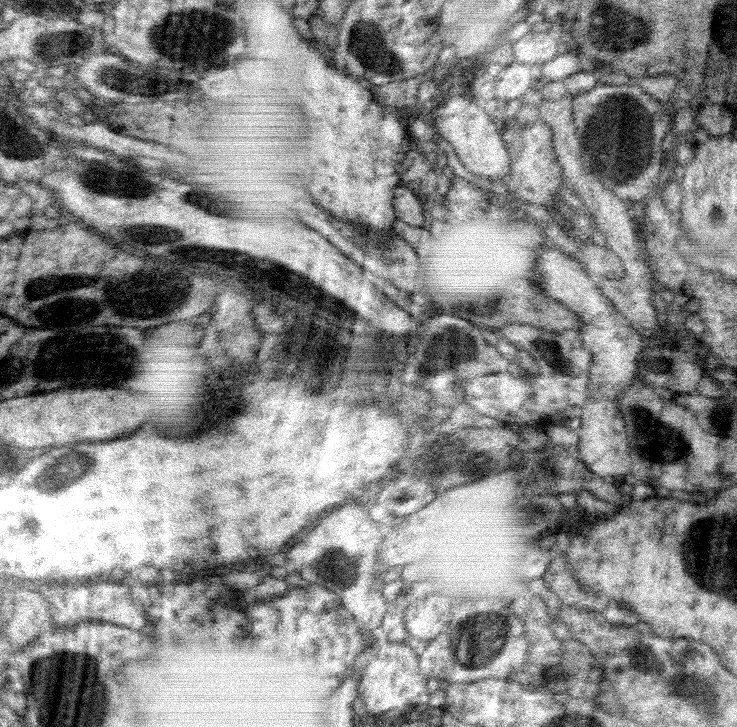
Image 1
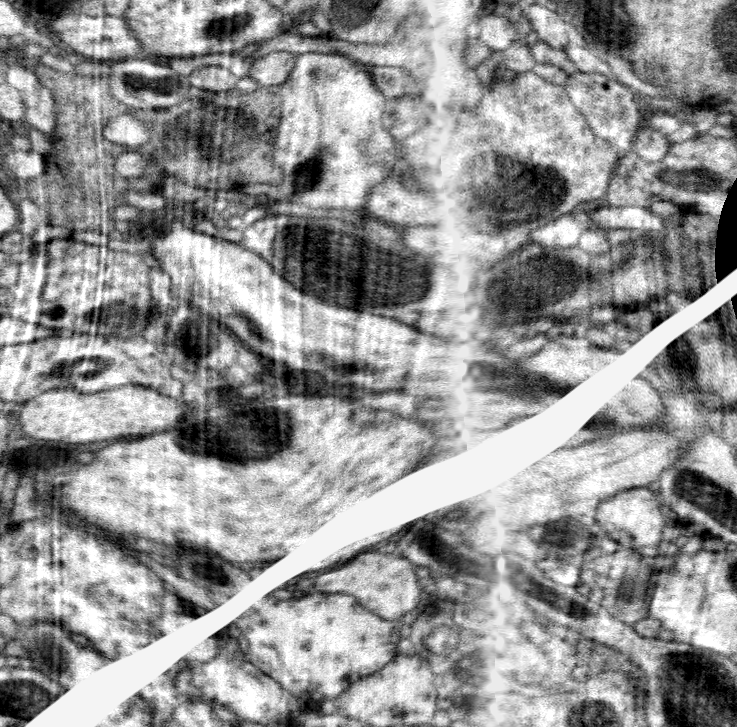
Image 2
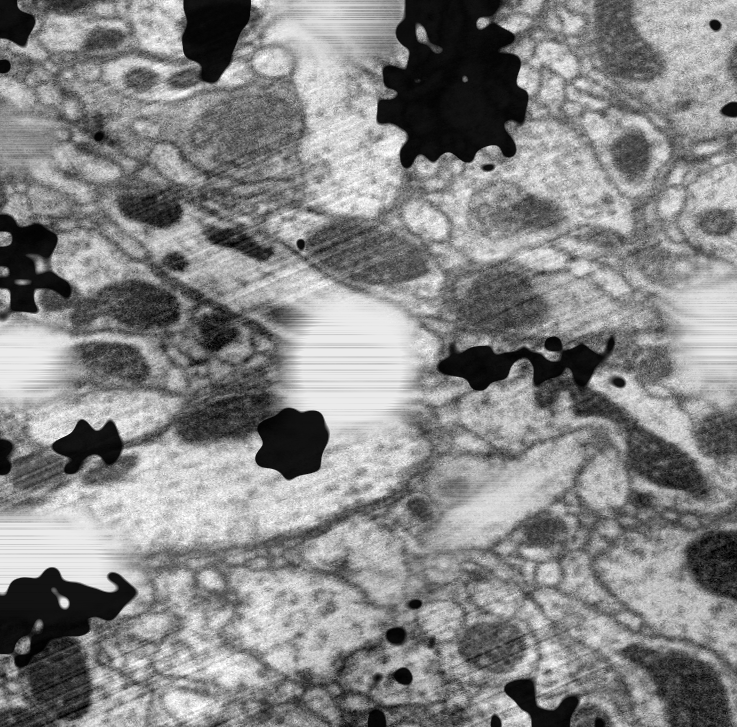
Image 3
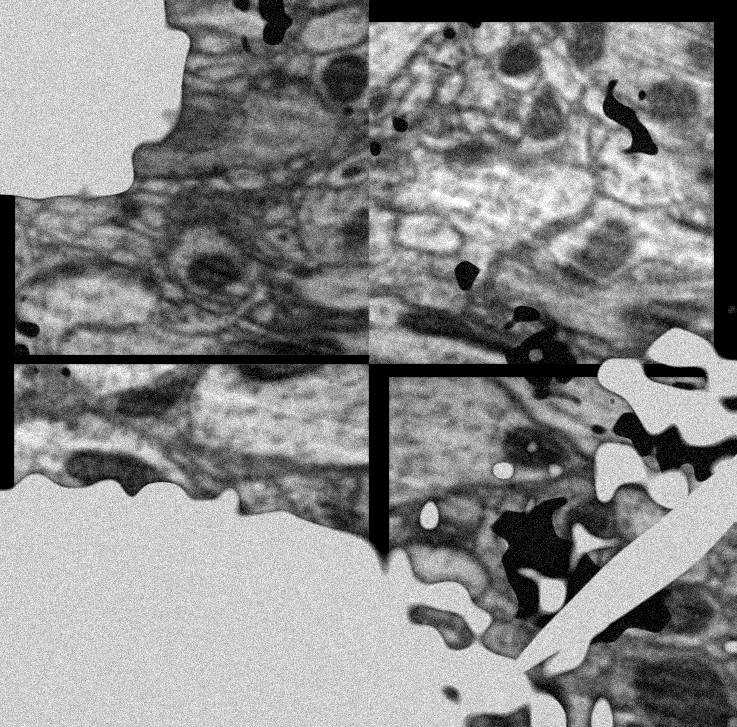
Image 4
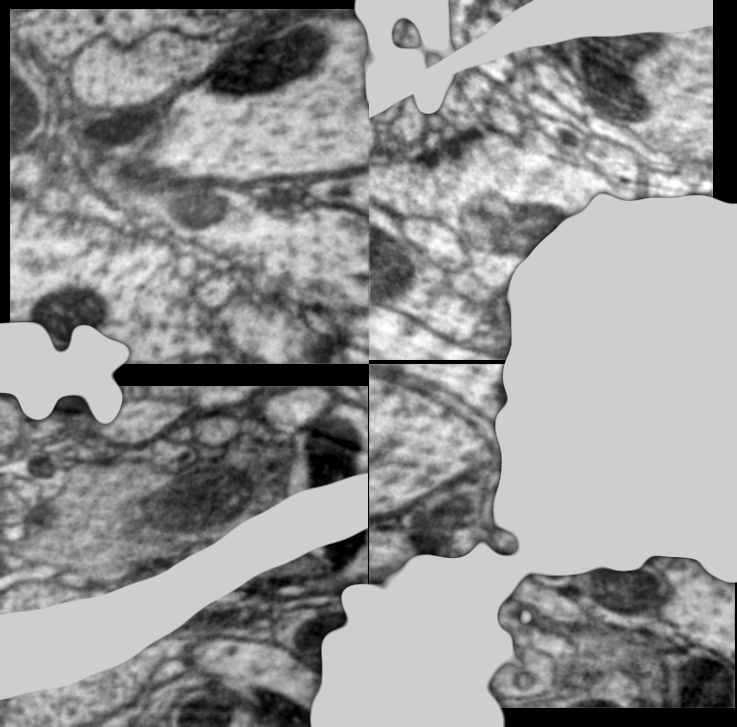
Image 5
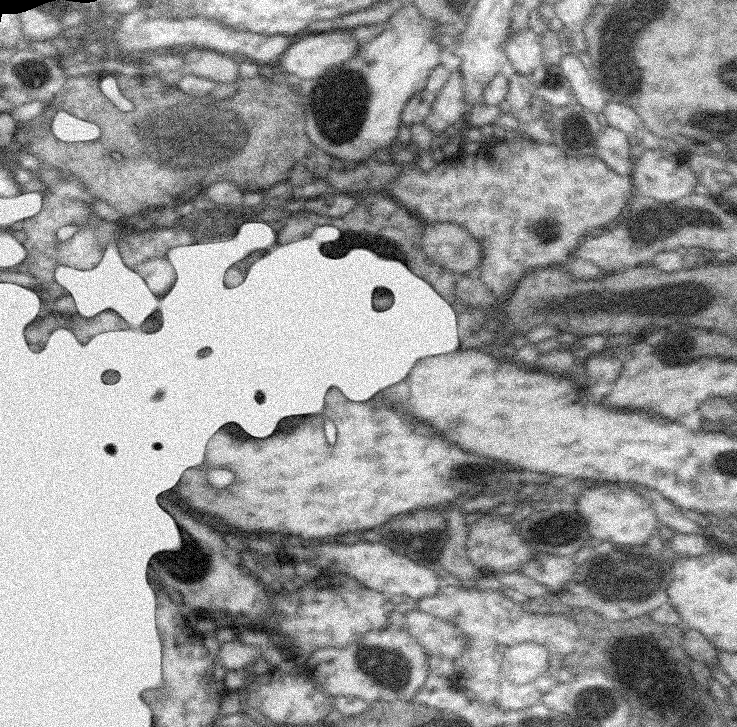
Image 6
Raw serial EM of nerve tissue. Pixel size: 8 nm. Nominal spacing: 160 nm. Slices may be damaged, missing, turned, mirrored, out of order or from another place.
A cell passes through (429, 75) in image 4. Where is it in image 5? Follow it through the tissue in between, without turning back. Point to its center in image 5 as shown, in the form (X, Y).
(411, 126)

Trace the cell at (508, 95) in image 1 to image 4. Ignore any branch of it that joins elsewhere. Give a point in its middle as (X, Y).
(492, 34)

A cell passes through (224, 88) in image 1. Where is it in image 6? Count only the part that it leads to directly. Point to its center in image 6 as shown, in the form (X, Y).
(214, 67)

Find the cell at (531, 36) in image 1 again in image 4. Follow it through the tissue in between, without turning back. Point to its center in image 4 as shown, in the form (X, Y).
(554, 70)

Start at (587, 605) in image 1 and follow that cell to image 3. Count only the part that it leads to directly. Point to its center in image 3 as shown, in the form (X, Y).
(579, 582)

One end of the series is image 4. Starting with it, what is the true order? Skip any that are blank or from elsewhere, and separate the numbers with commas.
4, 6, 5, 2, 3, 1

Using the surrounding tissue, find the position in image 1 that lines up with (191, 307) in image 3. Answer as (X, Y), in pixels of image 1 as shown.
(199, 282)

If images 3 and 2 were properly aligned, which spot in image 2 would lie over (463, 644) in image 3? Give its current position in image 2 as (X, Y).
(462, 662)

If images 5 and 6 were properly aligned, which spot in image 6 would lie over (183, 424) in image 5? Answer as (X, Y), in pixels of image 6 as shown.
(184, 55)

